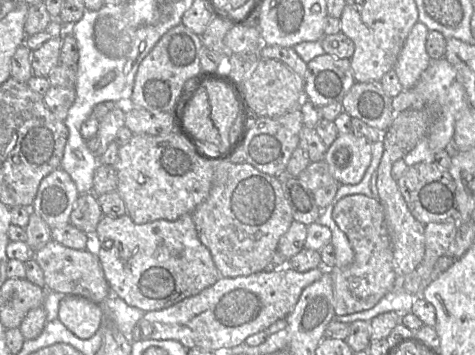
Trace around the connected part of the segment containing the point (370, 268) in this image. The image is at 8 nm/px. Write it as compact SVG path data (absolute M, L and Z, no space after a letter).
M362 194L347 195L334 204L332 218L347 236L354 252L353 261L348 266L329 268L335 315L348 315L371 309L393 289L396 280L392 245L383 207L377 199Z

